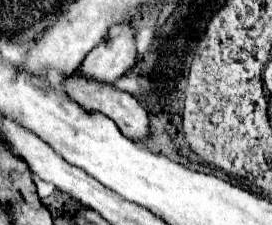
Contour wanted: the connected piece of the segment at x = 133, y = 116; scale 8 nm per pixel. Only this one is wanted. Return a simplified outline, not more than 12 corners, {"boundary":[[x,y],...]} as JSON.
{"boundary":[[79,74],[65,80],[87,112],[111,118],[127,138],[151,136],[149,112],[131,94]]}

